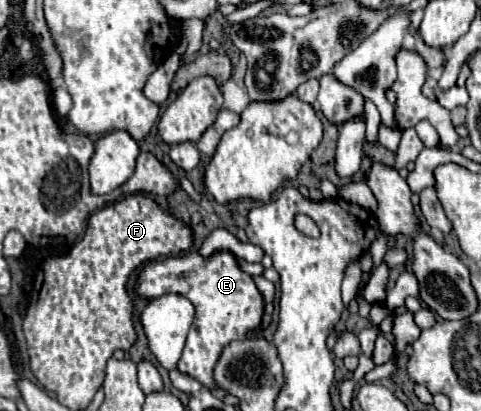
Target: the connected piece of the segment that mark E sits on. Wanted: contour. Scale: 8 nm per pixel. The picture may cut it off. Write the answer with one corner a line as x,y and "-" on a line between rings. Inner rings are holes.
229,250
215,252
209,258
203,258
199,252
189,252
183,256
149,262
139,270
133,290
143,300
163,294
181,294
193,302
195,320
189,328
183,356
177,368
179,372
195,378
209,390
219,388
213,378
213,370
223,348
233,340
245,340
249,332
257,330
261,326
265,310
263,296
257,290
253,278
239,268
237,258

